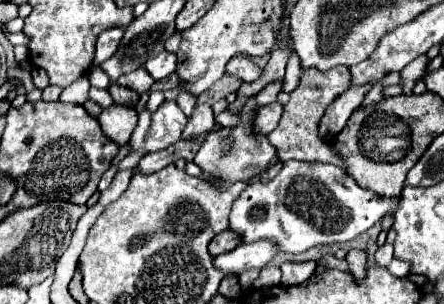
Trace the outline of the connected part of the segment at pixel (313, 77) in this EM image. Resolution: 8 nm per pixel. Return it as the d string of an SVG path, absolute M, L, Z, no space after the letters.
M333 67L329 71L319 71L319 69L303 69L299 85L295 91L291 91L289 103L283 107L283 117L279 125L267 135L269 143L279 151L279 159L297 159L297 161L321 161L321 163L333 163L345 169L341 165L341 159L337 153L333 153L333 147L329 147L323 139L319 139L319 121L325 115L325 109L347 89L351 87L351 71L349 67Z

